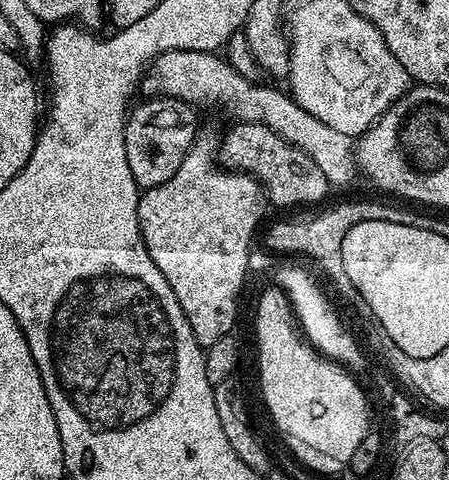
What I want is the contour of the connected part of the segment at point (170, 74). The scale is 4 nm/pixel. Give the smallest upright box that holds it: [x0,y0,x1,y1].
[141,49,356,186]

